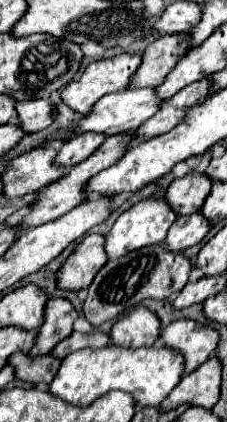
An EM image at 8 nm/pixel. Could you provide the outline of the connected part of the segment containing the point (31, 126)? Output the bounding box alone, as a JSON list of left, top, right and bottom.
[18,99,54,133]

